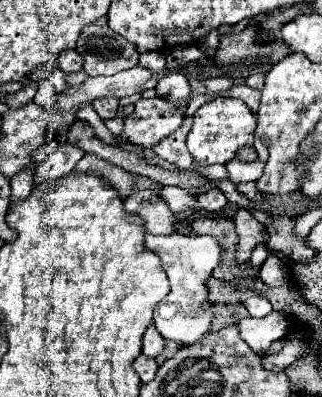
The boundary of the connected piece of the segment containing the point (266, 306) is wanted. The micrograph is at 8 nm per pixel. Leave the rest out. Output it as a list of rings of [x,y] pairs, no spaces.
[[[252,296],[244,302],[244,306],[250,312],[250,316],[256,316],[256,318],[262,318],[272,312],[272,304],[264,296]]]

